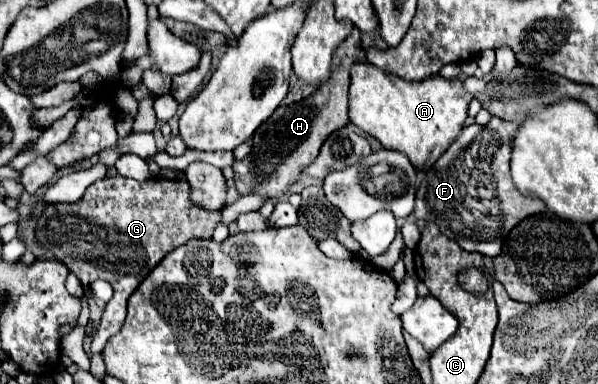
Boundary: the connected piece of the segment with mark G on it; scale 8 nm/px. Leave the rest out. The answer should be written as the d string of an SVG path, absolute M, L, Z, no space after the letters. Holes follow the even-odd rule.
M115 174L97 180L77 204L49 204L43 218L37 222L37 240L45 250L51 250L57 260L65 262L65 266L83 284L99 278L113 286L115 294L111 306L117 310L105 308L107 314L103 314L91 346L93 354L97 354L103 350L107 340L121 330L125 322L127 300L143 282L143 278L147 278L147 274L171 250L193 238L211 238L217 224L219 210L211 212L191 204L189 184L183 180L169 182L151 178L147 182L137 182L133 178ZM81 220L87 222L87 232L79 230Z

